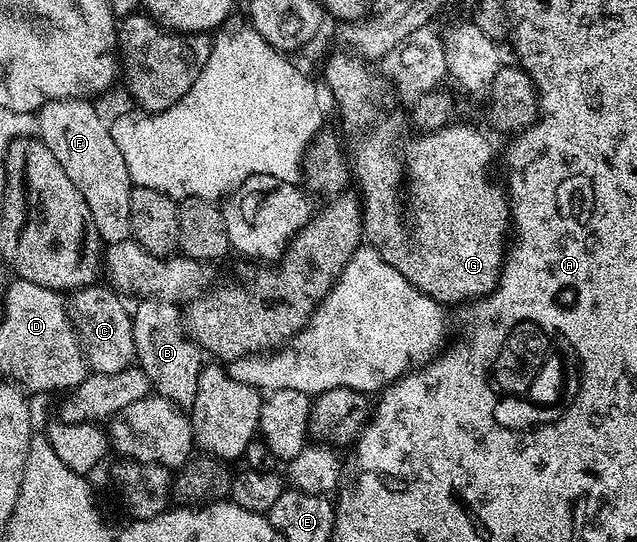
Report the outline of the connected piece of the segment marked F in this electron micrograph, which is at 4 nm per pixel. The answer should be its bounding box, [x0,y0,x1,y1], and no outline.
[35,98,133,245]

